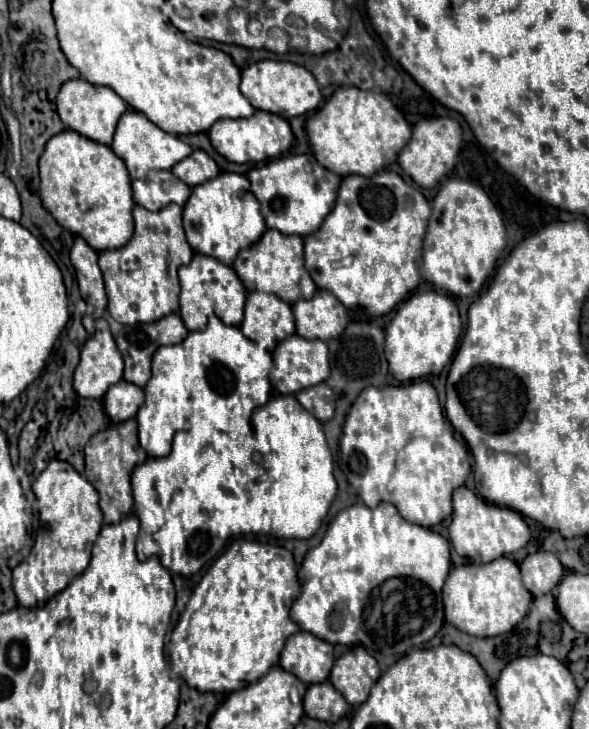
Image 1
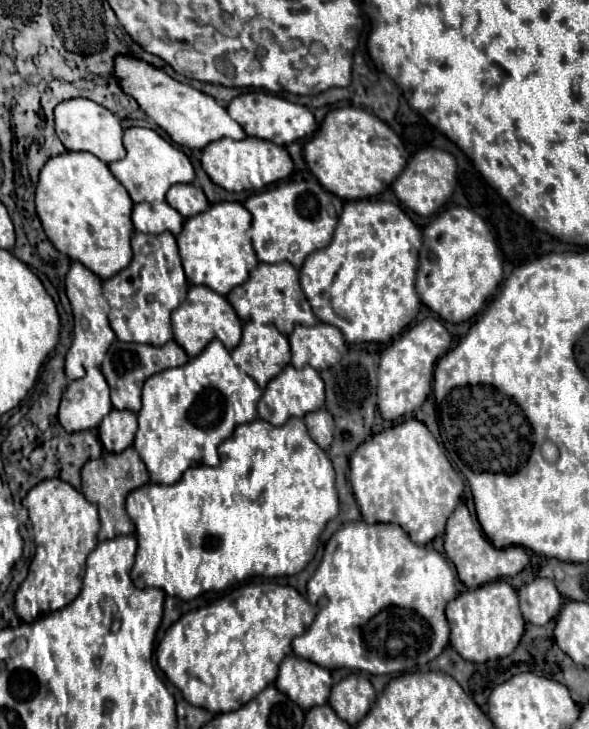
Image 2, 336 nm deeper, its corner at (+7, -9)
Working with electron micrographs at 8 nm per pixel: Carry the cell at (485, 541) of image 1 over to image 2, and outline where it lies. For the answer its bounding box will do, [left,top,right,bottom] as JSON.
[445,503,529,589]

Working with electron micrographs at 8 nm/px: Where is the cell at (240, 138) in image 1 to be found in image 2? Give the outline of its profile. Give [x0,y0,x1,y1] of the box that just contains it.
[201,137,293,191]

